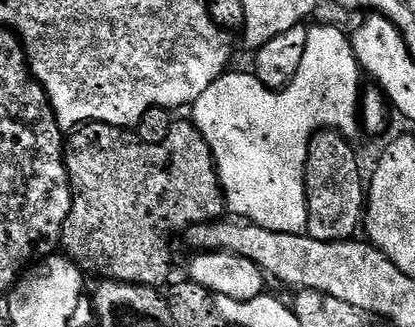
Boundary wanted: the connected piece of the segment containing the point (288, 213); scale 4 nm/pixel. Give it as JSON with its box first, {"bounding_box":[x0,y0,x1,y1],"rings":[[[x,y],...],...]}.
{"bounding_box":[191,25,363,233],"rings":[[[317,25],[309,29],[307,35],[307,51],[303,51],[303,63],[299,63],[299,71],[295,75],[295,79],[291,79],[291,83],[284,89],[272,90],[266,87],[252,72],[233,73],[227,71],[215,83],[211,83],[211,87],[207,87],[207,91],[203,91],[203,95],[199,95],[199,99],[194,101],[191,106],[191,120],[196,125],[197,130],[203,135],[203,139],[207,139],[207,143],[213,152],[213,161],[217,165],[217,176],[221,179],[221,189],[225,192],[225,204],[228,212],[234,218],[244,219],[248,224],[258,225],[264,229],[271,231],[279,231],[280,233],[305,233],[305,224],[307,223],[307,199],[305,198],[305,164],[307,163],[307,155],[309,154],[309,140],[313,134],[322,129],[332,129],[334,131],[349,131],[345,129],[358,128],[359,125],[359,94],[362,92],[363,74],[361,66],[357,64],[355,55],[353,54],[353,45],[350,43],[346,30],[336,29],[333,25]]]}

